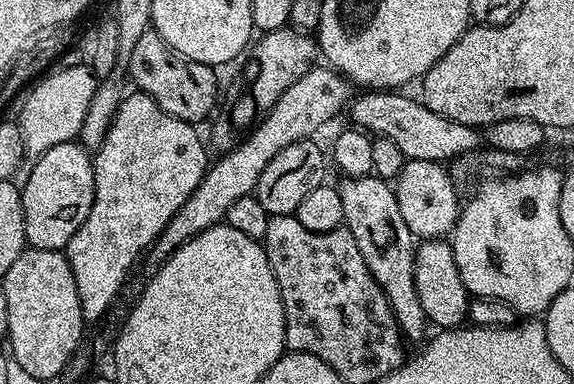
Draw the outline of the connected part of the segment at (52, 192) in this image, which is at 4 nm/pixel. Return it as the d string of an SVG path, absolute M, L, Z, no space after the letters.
M79 142L53 146L53 150L45 150L45 154L41 154L39 161L31 167L29 182L25 182L21 191L28 245L54 252L66 249L73 234L77 234L77 230L81 230L81 222L85 222L85 218L89 218L89 210L95 201L95 162L92 153Z

